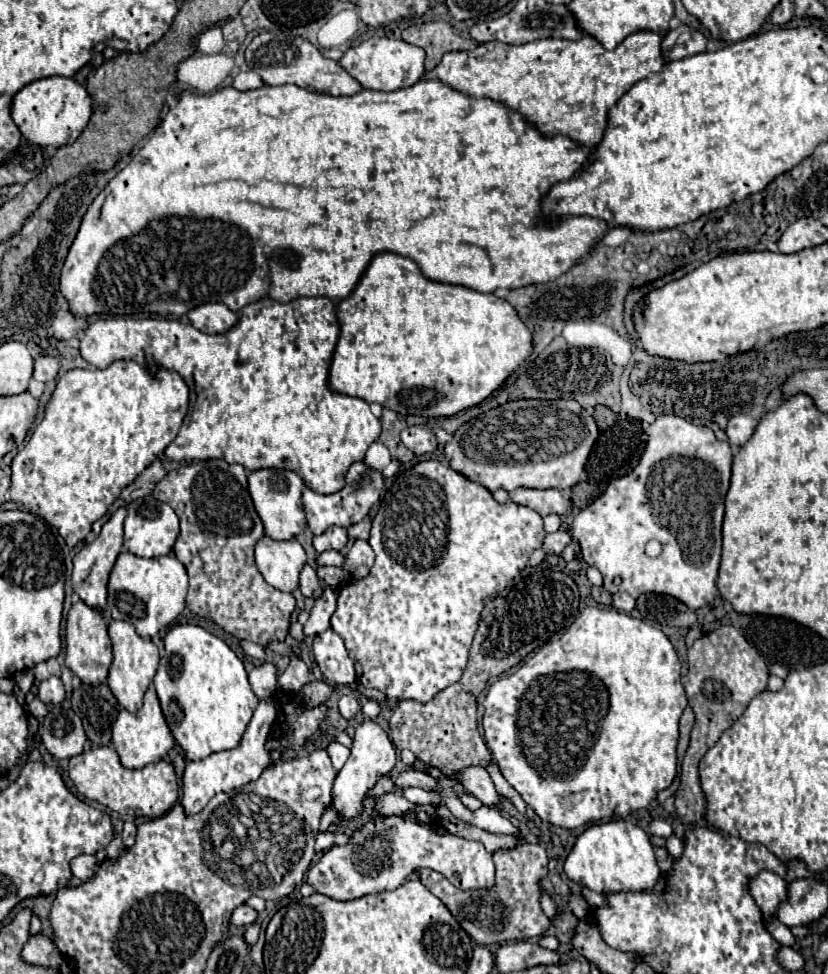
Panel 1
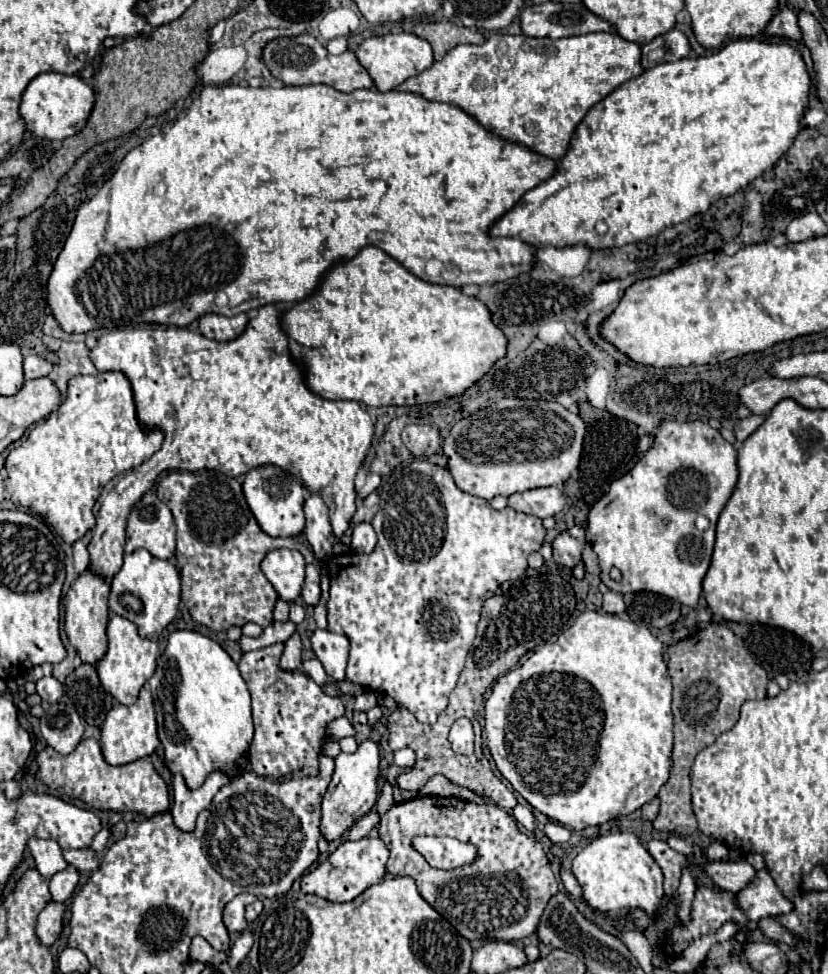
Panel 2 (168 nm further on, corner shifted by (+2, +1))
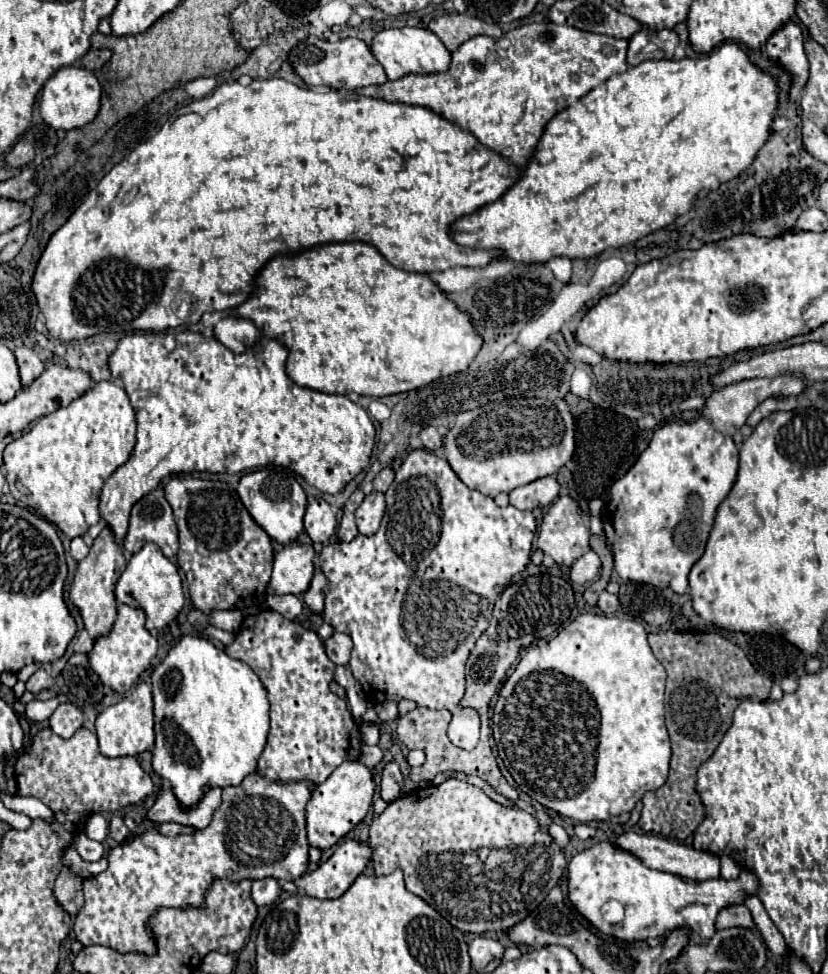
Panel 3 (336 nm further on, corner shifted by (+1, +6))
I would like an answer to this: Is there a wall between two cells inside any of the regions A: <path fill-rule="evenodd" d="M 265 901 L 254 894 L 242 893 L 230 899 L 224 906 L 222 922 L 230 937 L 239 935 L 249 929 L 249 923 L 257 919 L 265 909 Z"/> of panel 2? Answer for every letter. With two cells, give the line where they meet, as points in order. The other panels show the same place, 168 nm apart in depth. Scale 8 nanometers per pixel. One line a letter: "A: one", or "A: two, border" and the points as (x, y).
A: two, border (259, 899), (256, 899), (244, 910), (244, 917), (248, 923)

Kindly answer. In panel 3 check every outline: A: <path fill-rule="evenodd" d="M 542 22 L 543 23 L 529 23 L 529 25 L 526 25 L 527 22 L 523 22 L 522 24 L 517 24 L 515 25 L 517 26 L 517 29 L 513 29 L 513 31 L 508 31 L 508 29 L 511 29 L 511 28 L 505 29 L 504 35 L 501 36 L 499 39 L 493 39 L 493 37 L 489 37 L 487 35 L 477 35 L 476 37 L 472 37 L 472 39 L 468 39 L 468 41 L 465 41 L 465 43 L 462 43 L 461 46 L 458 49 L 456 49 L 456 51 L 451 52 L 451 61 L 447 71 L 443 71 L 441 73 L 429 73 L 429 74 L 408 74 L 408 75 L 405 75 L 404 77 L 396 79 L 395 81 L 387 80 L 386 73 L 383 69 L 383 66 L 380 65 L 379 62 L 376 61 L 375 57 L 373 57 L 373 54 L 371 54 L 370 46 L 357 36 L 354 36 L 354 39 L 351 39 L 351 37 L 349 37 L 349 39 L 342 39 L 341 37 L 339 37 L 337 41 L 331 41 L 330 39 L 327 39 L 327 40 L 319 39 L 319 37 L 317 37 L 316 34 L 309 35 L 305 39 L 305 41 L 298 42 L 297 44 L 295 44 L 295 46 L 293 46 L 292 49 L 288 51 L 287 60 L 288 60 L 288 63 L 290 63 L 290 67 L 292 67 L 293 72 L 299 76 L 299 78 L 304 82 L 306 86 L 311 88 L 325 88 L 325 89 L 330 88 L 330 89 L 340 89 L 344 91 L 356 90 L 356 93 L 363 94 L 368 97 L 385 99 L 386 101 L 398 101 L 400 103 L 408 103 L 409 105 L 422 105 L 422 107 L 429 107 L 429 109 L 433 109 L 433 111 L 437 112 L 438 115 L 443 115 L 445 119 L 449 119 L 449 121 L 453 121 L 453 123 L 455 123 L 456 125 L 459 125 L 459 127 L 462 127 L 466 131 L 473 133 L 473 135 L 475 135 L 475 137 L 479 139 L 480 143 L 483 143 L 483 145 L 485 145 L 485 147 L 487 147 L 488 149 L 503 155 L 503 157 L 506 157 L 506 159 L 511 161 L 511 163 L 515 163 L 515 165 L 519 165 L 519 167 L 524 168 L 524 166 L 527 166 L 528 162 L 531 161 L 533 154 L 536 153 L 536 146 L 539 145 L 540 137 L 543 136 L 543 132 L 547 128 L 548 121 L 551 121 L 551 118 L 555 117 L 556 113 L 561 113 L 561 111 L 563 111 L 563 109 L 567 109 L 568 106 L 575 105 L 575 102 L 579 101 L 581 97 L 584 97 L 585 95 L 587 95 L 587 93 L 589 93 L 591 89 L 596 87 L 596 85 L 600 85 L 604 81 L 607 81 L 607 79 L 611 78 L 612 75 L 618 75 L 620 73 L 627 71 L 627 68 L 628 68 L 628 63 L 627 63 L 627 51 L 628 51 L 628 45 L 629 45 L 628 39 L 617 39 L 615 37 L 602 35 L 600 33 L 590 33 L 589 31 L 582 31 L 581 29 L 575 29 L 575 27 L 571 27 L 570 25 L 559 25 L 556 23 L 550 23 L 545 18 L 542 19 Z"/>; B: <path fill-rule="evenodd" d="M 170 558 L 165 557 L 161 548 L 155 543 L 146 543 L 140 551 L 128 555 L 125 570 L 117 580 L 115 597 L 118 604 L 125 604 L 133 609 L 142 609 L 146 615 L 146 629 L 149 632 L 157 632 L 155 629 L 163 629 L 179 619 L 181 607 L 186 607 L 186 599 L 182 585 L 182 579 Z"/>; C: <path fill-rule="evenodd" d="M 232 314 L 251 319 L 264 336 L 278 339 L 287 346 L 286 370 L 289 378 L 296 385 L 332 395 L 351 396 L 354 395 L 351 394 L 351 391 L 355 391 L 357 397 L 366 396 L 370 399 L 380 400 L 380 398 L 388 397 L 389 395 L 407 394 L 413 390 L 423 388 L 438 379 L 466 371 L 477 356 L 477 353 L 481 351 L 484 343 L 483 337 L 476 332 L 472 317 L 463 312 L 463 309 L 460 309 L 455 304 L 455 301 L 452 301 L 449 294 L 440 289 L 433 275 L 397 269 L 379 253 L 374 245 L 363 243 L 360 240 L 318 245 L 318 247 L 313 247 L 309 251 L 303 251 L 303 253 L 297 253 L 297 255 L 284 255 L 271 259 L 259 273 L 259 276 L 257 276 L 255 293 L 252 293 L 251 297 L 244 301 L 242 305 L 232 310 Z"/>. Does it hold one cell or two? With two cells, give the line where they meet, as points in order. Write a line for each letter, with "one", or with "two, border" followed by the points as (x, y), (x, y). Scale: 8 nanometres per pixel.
A: two, border (388, 80), (381, 84), (371, 84), (355, 89)
B: one
C: one

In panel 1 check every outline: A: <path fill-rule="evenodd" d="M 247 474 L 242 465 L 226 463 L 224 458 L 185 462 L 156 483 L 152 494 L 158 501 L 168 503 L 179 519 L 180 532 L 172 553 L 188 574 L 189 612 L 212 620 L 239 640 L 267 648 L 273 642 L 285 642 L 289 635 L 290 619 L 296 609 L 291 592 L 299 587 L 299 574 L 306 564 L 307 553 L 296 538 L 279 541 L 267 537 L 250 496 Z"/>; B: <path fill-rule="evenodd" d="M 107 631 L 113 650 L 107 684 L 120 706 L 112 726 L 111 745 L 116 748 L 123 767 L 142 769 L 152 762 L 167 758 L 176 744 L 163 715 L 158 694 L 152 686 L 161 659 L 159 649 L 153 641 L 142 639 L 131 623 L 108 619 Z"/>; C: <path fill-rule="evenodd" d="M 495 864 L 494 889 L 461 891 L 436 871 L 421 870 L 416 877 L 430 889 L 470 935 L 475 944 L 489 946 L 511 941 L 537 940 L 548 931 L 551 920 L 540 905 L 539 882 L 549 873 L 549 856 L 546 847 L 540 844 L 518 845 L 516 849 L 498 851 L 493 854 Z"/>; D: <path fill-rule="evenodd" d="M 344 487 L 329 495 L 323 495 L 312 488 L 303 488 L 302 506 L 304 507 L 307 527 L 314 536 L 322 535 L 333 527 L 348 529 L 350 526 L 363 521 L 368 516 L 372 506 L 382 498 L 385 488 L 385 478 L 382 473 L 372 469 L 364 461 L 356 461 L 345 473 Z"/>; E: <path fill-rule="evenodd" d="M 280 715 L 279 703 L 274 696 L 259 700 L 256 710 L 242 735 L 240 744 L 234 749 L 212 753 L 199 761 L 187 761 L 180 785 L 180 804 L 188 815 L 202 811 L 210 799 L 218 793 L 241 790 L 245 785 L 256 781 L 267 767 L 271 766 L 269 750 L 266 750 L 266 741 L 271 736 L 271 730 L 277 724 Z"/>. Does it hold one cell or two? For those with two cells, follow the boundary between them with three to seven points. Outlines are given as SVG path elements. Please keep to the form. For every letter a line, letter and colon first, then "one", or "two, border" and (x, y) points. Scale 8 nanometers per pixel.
A: two, border (264, 533), (254, 546), (255, 567), (269, 584), (281, 591), (290, 592)
B: two, border (151, 684), (145, 691), (142, 704), (138, 710), (132, 713), (125, 708), (120, 708)
C: one
D: one
E: one

